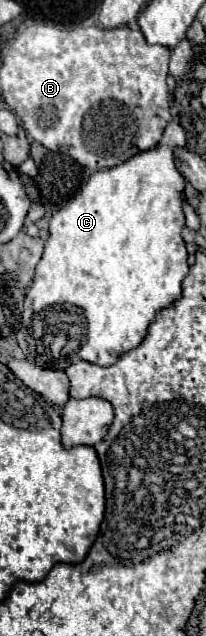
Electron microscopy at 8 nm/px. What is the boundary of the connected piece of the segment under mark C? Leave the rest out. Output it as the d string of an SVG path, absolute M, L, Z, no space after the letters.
M169 123L169 127L165 129L165 133L163 133L163 137L161 137L161 141L155 149L139 153L139 155L131 157L129 161L125 161L123 165L117 165L113 169L97 171L95 175L91 175L81 188L79 195L75 195L51 217L51 221L49 221L49 239L45 241L43 255L41 255L37 267L35 267L33 283L31 283L27 295L25 295L21 327L17 331L17 343L19 343L27 361L35 363L37 367L53 369L53 371L65 371L69 367L69 363L79 363L79 361L87 361L87 363L93 363L93 365L99 365L99 367L113 365L121 355L125 355L127 351L131 351L139 343L143 343L143 339L147 337L147 329L149 329L151 321L155 319L155 315L159 311L171 307L179 299L179 295L183 291L181 281L185 279L185 275L189 271L189 265L187 265L185 241L181 237L181 229L185 225L185 215L183 215L183 207L181 207L181 203L183 203L181 193L185 191L185 181L183 181L181 173L175 167L173 149L183 147L185 143L187 143L185 127L181 123Z

